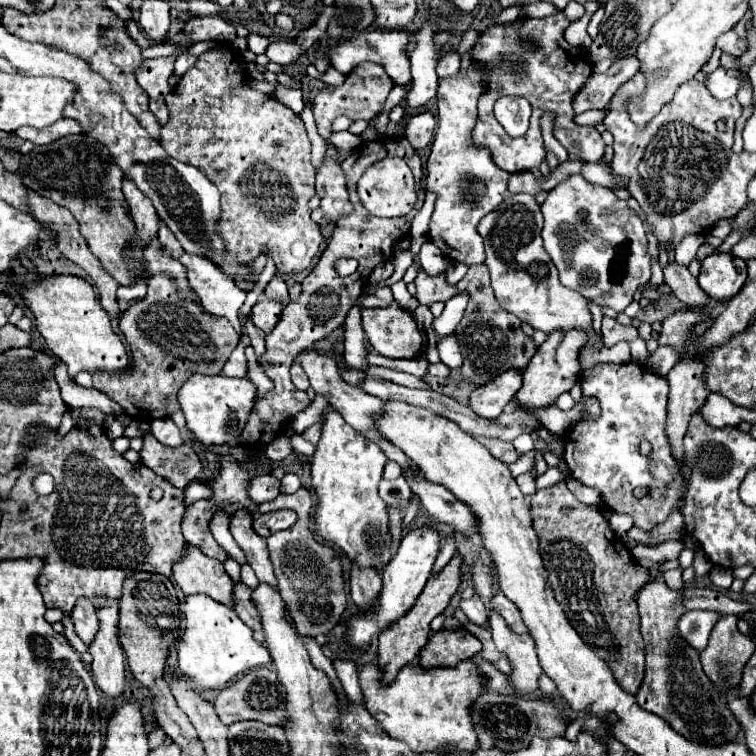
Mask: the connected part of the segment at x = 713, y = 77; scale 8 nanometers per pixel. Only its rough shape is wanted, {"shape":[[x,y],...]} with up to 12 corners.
{"shape":[[718,67],[706,77],[716,99],[736,97],[750,79],[738,69]]}

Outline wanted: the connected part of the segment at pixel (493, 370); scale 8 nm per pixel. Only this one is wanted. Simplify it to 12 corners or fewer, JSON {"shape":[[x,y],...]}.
{"shape":[[472,265],[456,327],[462,377],[484,385],[536,353],[496,303],[488,267]]}

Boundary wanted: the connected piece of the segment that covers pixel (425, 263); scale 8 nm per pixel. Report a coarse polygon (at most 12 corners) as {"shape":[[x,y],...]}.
{"shape":[[426,241],[418,261],[426,273],[444,273],[448,257]]}

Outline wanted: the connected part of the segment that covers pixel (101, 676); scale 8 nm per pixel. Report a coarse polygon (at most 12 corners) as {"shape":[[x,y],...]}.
{"shape":[[118,599],[96,611],[100,631],[88,645],[96,687],[124,691],[124,651],[118,641]]}

